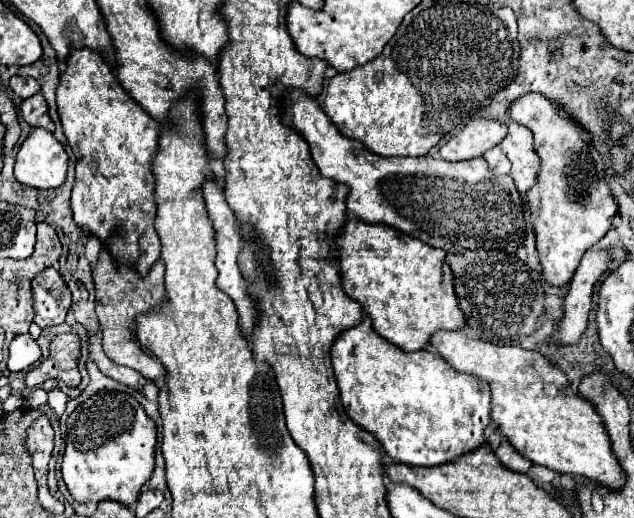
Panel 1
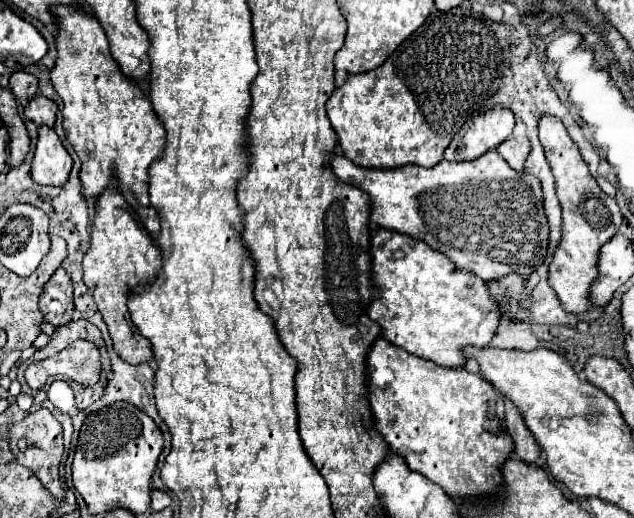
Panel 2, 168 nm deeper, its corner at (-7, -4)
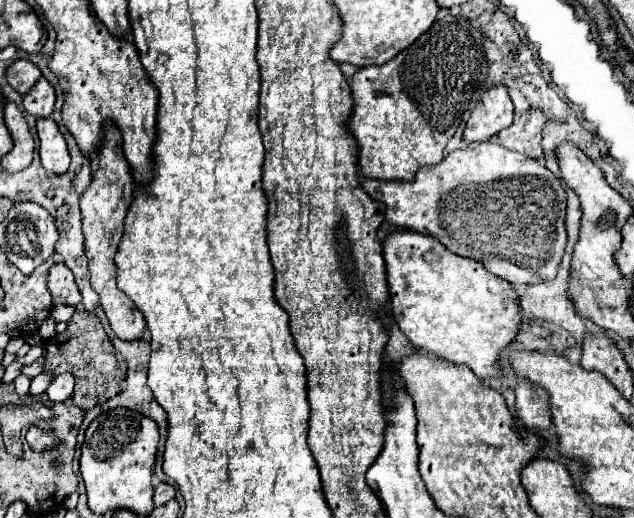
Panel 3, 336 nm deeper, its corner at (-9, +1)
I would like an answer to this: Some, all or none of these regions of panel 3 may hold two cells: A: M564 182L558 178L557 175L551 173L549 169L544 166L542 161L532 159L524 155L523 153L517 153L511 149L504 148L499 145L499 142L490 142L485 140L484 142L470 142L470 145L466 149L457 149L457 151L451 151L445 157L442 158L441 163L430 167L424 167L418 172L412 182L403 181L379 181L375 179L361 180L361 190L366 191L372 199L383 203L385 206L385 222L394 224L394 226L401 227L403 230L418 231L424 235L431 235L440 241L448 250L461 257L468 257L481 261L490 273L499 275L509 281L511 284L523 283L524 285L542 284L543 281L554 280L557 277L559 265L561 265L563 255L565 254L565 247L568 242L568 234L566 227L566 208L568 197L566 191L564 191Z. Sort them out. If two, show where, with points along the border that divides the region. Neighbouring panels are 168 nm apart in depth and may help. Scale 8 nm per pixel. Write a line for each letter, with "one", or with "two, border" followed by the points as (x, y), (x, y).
A: one

